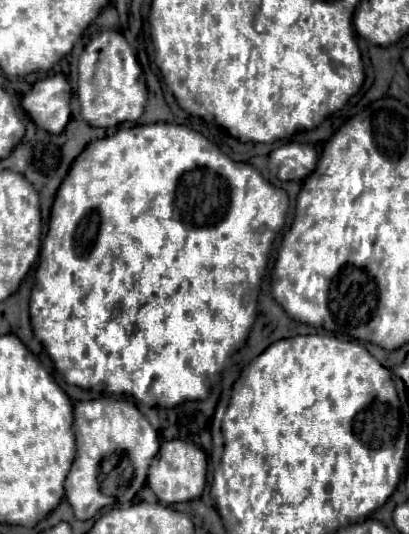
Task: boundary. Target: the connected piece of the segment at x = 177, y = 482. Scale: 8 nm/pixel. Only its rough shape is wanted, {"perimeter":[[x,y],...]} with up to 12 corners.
{"perimeter":[[164,441],[148,485],[166,503],[198,499],[206,455],[188,441]]}

